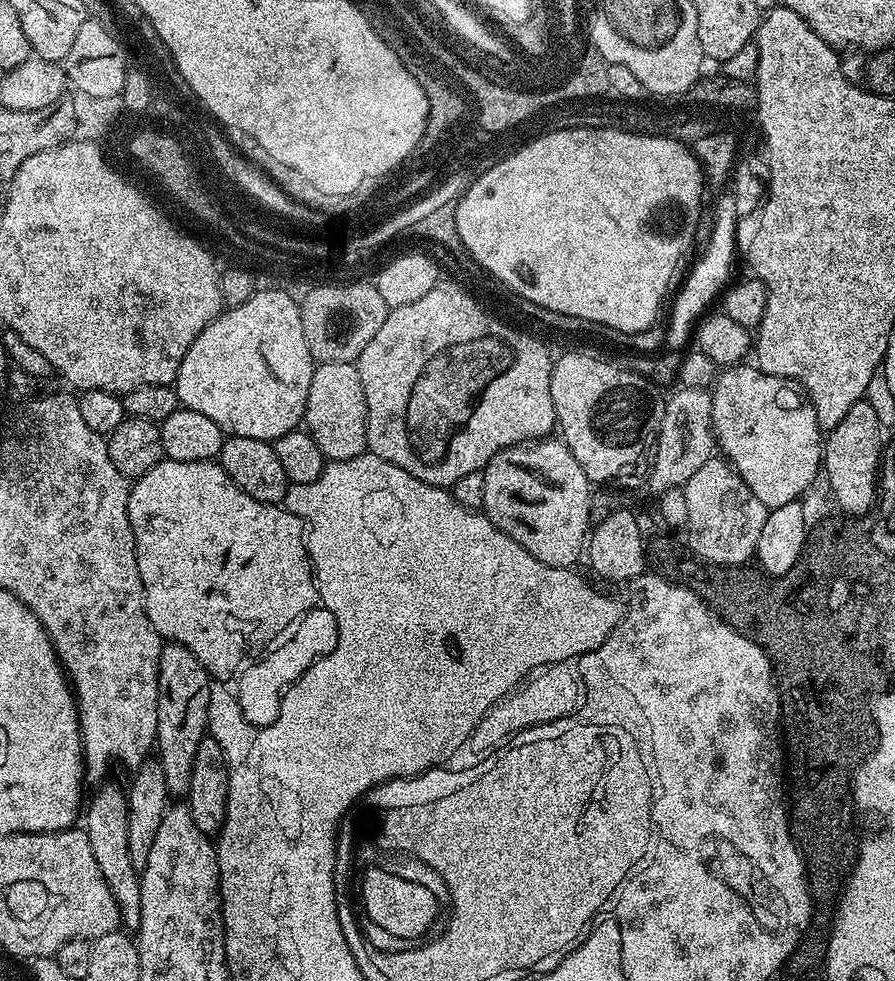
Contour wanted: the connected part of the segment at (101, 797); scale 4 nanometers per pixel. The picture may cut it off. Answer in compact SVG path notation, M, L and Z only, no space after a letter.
M101 783L92 801L89 804L87 801L82 827L86 838L90 838L90 854L94 854L94 862L98 862L98 870L102 870L106 886L110 886L110 894L114 894L114 902L118 902L121 925L125 929L136 930L142 922L142 890L140 872L130 862L128 797L123 787L108 783Z

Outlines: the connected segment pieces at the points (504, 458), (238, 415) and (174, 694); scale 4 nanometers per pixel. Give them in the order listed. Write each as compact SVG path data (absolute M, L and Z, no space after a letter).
M545 438L533 440L526 444L515 444L512 448L502 448L482 471L486 482L486 498L482 511L490 522L494 522L494 526L498 526L498 530L502 530L510 538L514 538L514 542L518 542L518 546L522 546L527 552L534 554L534 558L538 558L538 562L546 562L546 566L572 568L575 565L575 560L579 556L581 559L585 555L586 541L590 535L590 500L593 489L590 487L590 481L582 470L582 466L578 466L578 458L574 458L574 454L570 454L570 450L564 445L563 439Z
M277 286L261 287L252 293L242 306L221 311L215 320L194 338L186 358L176 375L176 396L183 407L206 414L228 436L258 438L275 442L282 434L297 431L301 427L306 410L306 394L310 394L310 378L314 361L310 346L300 336L298 309L282 296Z
M165 643L158 662L158 730L155 755L168 783L169 793L176 798L187 797L190 774L194 770L194 753L208 731L210 690L214 681L207 670L181 644Z

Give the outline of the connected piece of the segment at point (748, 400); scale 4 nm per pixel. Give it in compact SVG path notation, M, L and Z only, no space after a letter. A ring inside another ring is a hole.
M741 362L735 366L728 366L717 375L714 381L714 391L712 395L712 433L715 436L715 447L722 453L723 459L735 468L736 473L742 478L742 482L746 482L746 486L750 486L750 490L754 490L754 498L758 498L758 502L762 502L769 510L778 506L786 506L790 502L800 500L817 481L822 472L822 430L818 426L816 418L816 409L808 403L807 399L802 395L799 387L793 386L789 381L766 374L762 369L753 366L748 362Z

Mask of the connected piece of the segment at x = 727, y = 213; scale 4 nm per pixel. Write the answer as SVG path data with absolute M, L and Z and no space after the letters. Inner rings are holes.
M730 190L721 191L714 210L714 222L710 238L702 256L695 262L690 274L683 282L670 310L668 324L665 325L665 347L669 351L683 351L691 341L697 322L716 297L721 295L729 283L736 248L736 230L740 217L736 210L736 200ZM728 280L728 281L727 281ZM688 342L688 345L686 345Z

